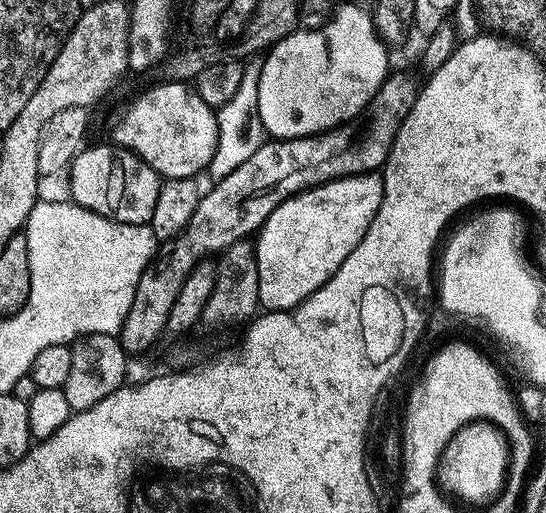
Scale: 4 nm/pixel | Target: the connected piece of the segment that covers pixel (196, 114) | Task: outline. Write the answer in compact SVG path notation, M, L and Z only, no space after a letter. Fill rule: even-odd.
M167 82L168 84L156 84L153 88L148 88L128 109L124 112L124 117L116 124L116 129L113 130L112 136L117 145L121 149L127 149L137 156L140 160L144 160L145 163L149 164L156 171L157 175L164 180L191 180L193 178L199 177L199 172L202 173L209 167L212 155L215 152L217 144L217 113L213 108L206 102L202 102L202 98L196 93L187 83L184 82Z

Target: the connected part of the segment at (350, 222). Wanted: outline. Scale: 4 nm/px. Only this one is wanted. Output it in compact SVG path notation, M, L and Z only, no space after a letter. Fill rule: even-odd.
M365 174L363 176L343 176L341 180L330 180L323 184L309 186L294 196L288 197L274 209L266 218L266 222L260 228L258 235L254 240L254 267L256 270L256 289L260 295L259 307L269 312L287 312L293 308L297 308L302 301L306 300L310 294L318 291L330 277L335 274L342 266L342 262L346 262L346 258L350 254L350 250L354 250L354 246L358 246L358 242L362 242L362 238L366 234L366 230L370 226L370 222L374 218L374 214L378 210L378 206L384 197L384 182L379 175Z

